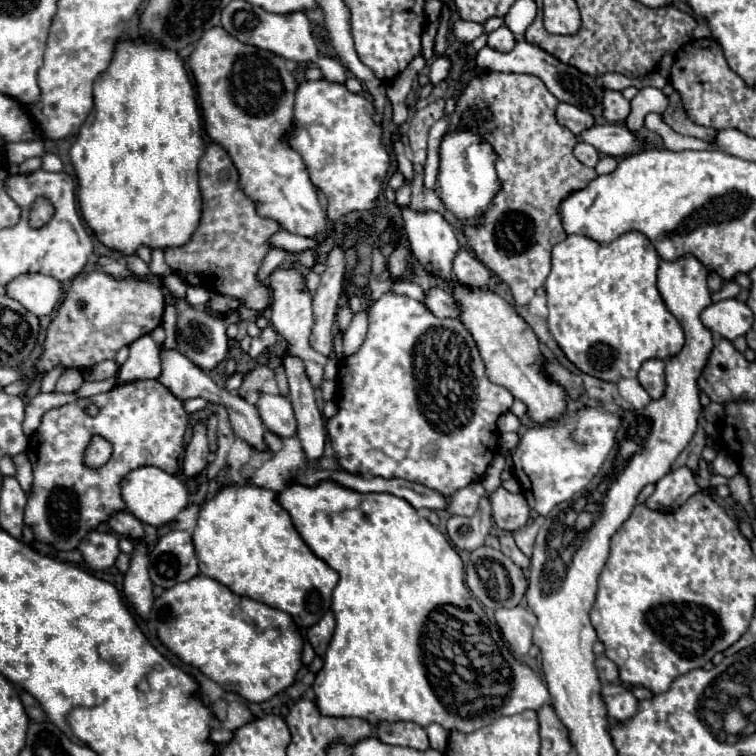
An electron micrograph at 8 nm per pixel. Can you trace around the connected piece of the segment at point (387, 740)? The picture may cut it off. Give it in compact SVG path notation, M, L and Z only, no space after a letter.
M382 722L378 724L378 738L384 744L394 744L394 746L408 746L416 750L430 748L426 730L414 722L396 722L396 724Z

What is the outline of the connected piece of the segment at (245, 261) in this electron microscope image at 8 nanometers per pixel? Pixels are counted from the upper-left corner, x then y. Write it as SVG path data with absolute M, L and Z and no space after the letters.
M212 142L206 148L198 172L204 198L200 226L188 244L166 250L166 264L188 286L202 286L210 292L240 300L248 310L262 312L270 302L270 288L258 280L258 270L272 248L270 236L282 226L256 212L258 204L240 190L238 170L222 146Z

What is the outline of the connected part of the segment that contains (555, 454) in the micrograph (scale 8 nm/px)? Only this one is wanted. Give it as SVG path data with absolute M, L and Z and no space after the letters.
M582 408L576 414L564 416L560 424L530 428L512 454L514 478L518 480L530 508L540 516L546 516L554 506L570 500L576 492L580 492L604 464L610 448L616 442L618 428L618 414L612 416L594 408Z

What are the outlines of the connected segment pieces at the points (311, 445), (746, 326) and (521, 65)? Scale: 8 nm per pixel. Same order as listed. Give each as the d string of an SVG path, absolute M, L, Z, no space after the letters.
M286 352L282 362L284 362L284 370L290 384L290 402L294 406L302 450L306 454L306 460L310 464L316 464L324 456L324 444L326 444L324 418L316 406L314 388L306 376L302 360Z
M728 298L706 306L702 310L702 322L710 332L728 340L736 340L738 336L744 336L750 330L754 316L744 302Z
M518 40L516 48L508 54L502 54L498 50L492 50L492 48L484 46L476 56L476 64L480 68L494 70L494 72L514 72L514 74L538 76L544 82L544 86L548 88L548 92L552 92L560 102L574 104L576 108L582 108L582 110L590 112L594 118L602 118L602 88L596 86L594 78L588 76L588 74L582 74L574 66L568 66L568 64L560 62L558 58L550 56L548 52L544 52L542 48L538 48L534 44L528 44L526 40Z

